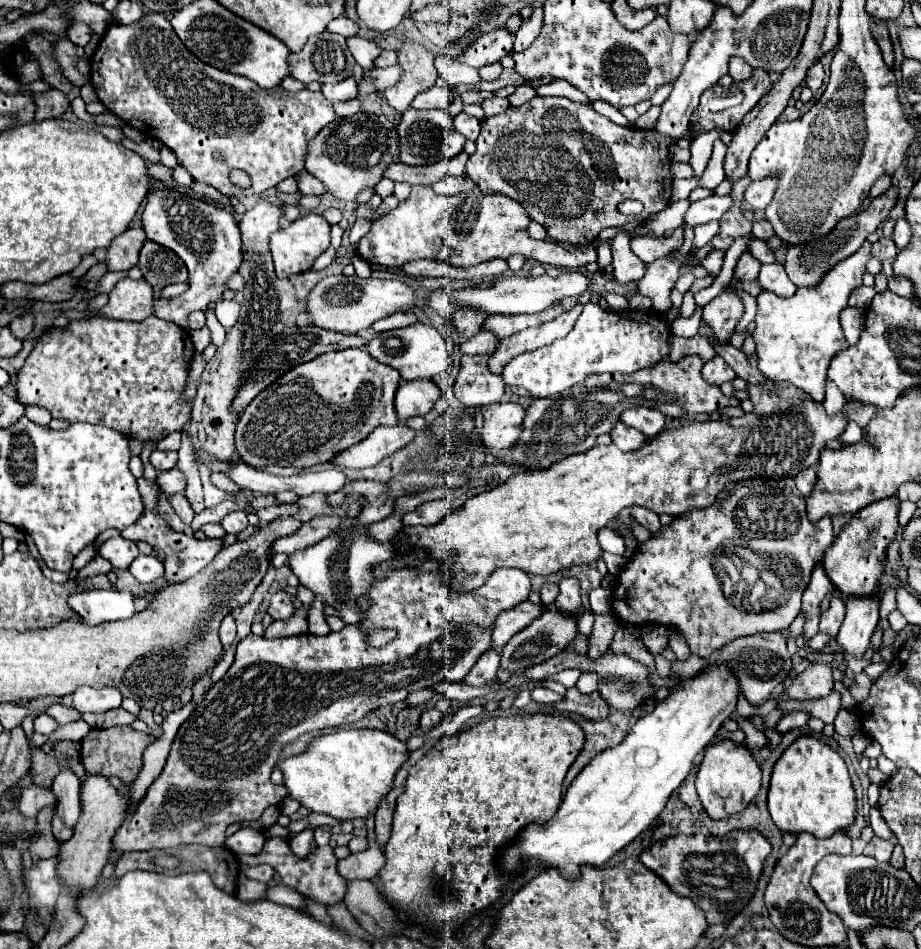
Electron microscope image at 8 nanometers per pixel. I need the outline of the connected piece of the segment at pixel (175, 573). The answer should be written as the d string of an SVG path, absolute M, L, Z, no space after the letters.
M138 478L138 490L142 494L144 500L144 518L140 522L136 522L134 526L126 526L120 530L120 534L128 540L144 540L148 542L154 550L156 556L164 562L166 566L166 580L168 582L182 582L194 574L198 574L204 566L208 566L216 552L222 548L220 538L212 538L212 540L196 540L194 536L186 536L182 532L174 532L158 514L156 514L156 502L160 496L160 490L156 486L156 482L148 482L144 478Z

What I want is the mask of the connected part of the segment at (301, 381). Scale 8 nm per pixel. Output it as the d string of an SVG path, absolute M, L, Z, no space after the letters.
M362 348L328 352L304 362L264 388L240 414L236 450L250 466L290 466L308 470L362 442L376 426L398 422L394 394L400 372L372 360Z

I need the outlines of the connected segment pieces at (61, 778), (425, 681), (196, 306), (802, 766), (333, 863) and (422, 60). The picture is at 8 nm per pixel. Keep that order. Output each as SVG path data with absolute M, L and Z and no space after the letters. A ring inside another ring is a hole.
M54 752L56 762L60 764L60 772L54 778L52 792L56 794L56 814L68 824L76 826L78 816L80 816L80 780L74 774L74 770L68 766L70 756L66 752Z
M416 568L388 570L384 578L374 578L366 594L370 598L370 608L364 610L362 624L398 630L398 636L382 648L368 646L364 640L368 630L364 630L362 624L346 626L326 636L302 634L266 640L248 634L240 640L236 660L228 674L206 692L200 706L180 726L162 774L152 782L128 824L122 824L114 834L112 850L124 854L178 848L180 844L224 846L224 832L230 824L258 820L268 806L280 804L286 798L286 786L274 786L270 782L270 772L284 744L296 740L304 732L352 724L380 706L404 702L414 690L432 688L440 682L462 682L476 660L492 646L490 630L496 614L528 598L530 578L522 570L496 570L484 586L468 592L450 590L444 582L444 574L438 576L438 572L420 572ZM460 630L468 630L468 654L462 654Z
M176 188L154 190L148 194L148 204L142 214L142 228L146 238L174 250L186 264L190 274L190 288L170 300L156 300L156 316L174 322L180 328L188 328L188 316L192 312L206 312L228 290L226 282L238 272L242 264L242 238L234 216L198 198L184 198Z
M806 734L792 742L774 764L768 788L768 812L782 832L810 832L816 838L828 838L836 830L846 830L856 816L856 796L840 754Z
M268 838L262 852L256 856L238 856L244 864L256 866L256 864L270 864L280 874L280 884L298 890L304 896L310 896L312 900L330 906L344 898L344 878L338 874L338 858L334 856L332 846L317 847L308 858L300 859L290 850L286 838Z
M404 44L398 50L398 64L404 68L400 82L388 90L376 92L380 98L386 98L392 108L406 112L410 102L424 90L432 88L438 72L434 68L434 54L424 50L418 44Z

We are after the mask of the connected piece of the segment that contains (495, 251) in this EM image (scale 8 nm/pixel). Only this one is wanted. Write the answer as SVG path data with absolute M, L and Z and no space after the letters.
M412 186L408 200L400 202L384 218L372 222L368 234L358 242L358 254L366 262L382 266L402 266L404 262L426 258L442 260L456 268L476 266L492 258L508 258L514 252L560 268L580 268L598 260L592 245L578 246L530 238L528 224L530 218L526 210L508 196L486 196L478 188L456 196L442 196L430 188Z

